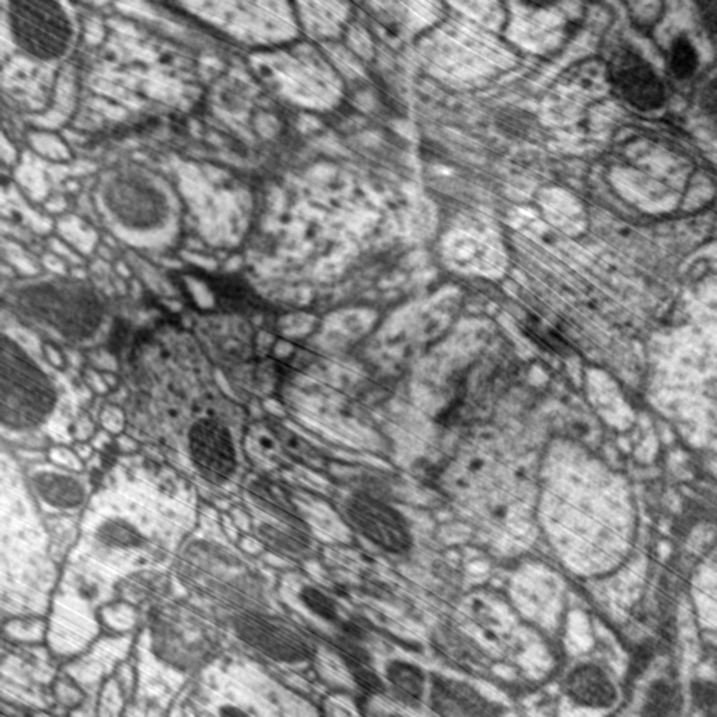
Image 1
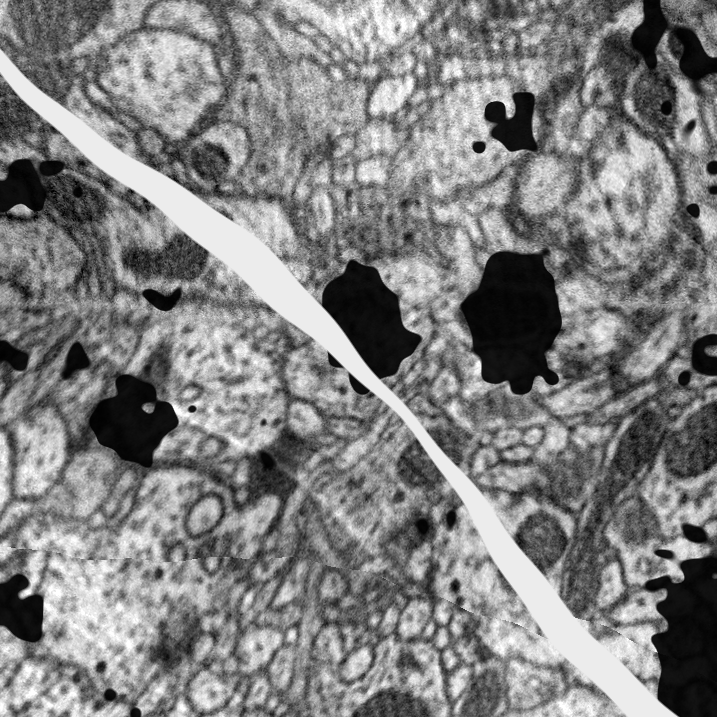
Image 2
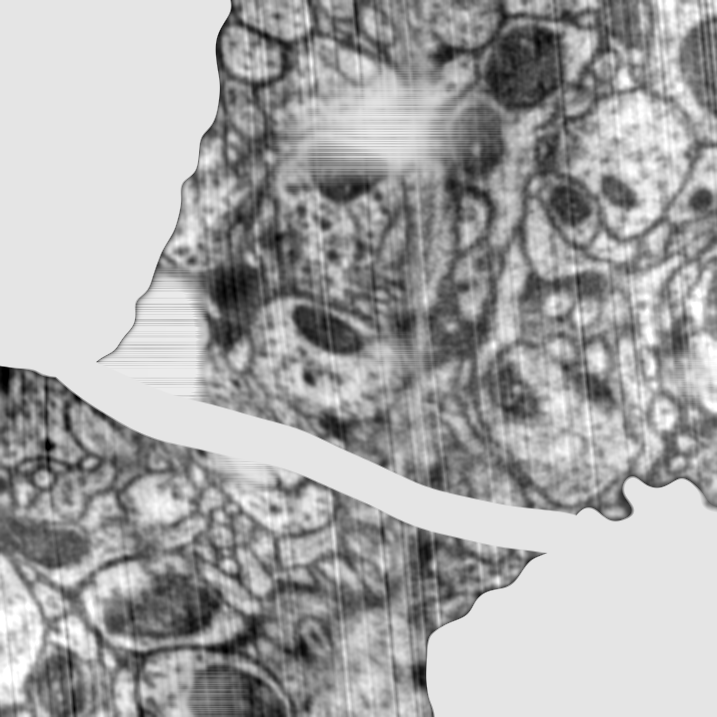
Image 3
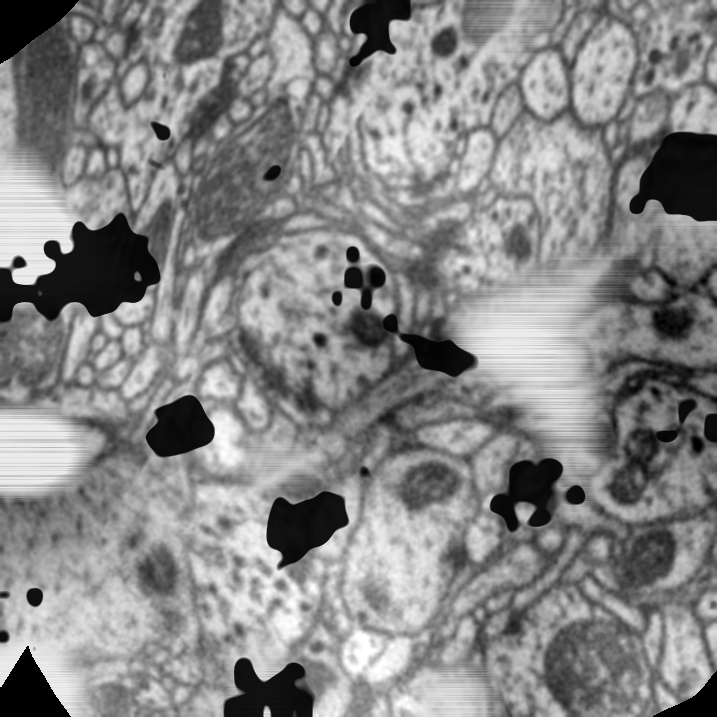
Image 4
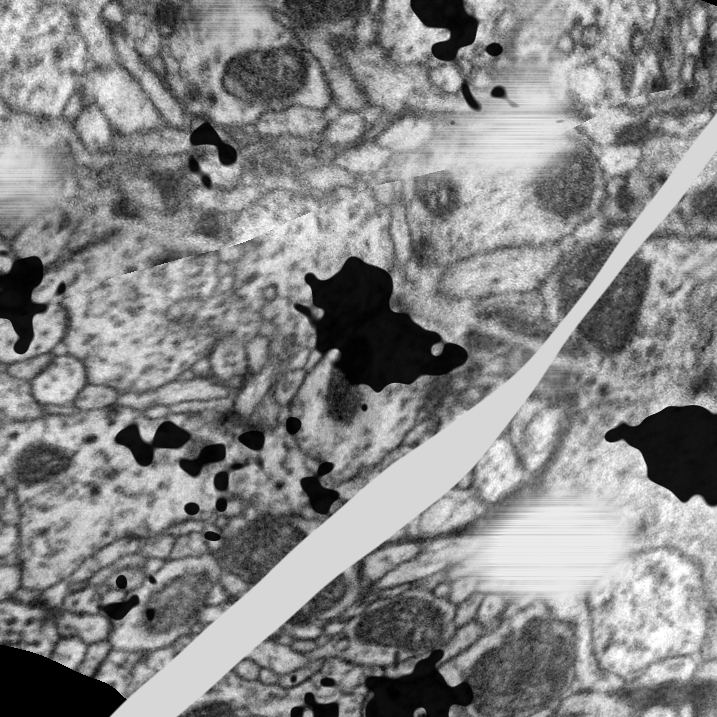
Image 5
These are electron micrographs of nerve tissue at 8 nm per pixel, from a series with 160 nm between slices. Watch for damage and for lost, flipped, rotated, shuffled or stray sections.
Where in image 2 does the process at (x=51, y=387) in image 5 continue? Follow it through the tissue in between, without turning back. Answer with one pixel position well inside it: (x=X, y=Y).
(x=41, y=452)

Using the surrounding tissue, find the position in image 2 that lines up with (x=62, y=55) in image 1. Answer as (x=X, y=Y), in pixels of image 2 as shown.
(x=76, y=665)

